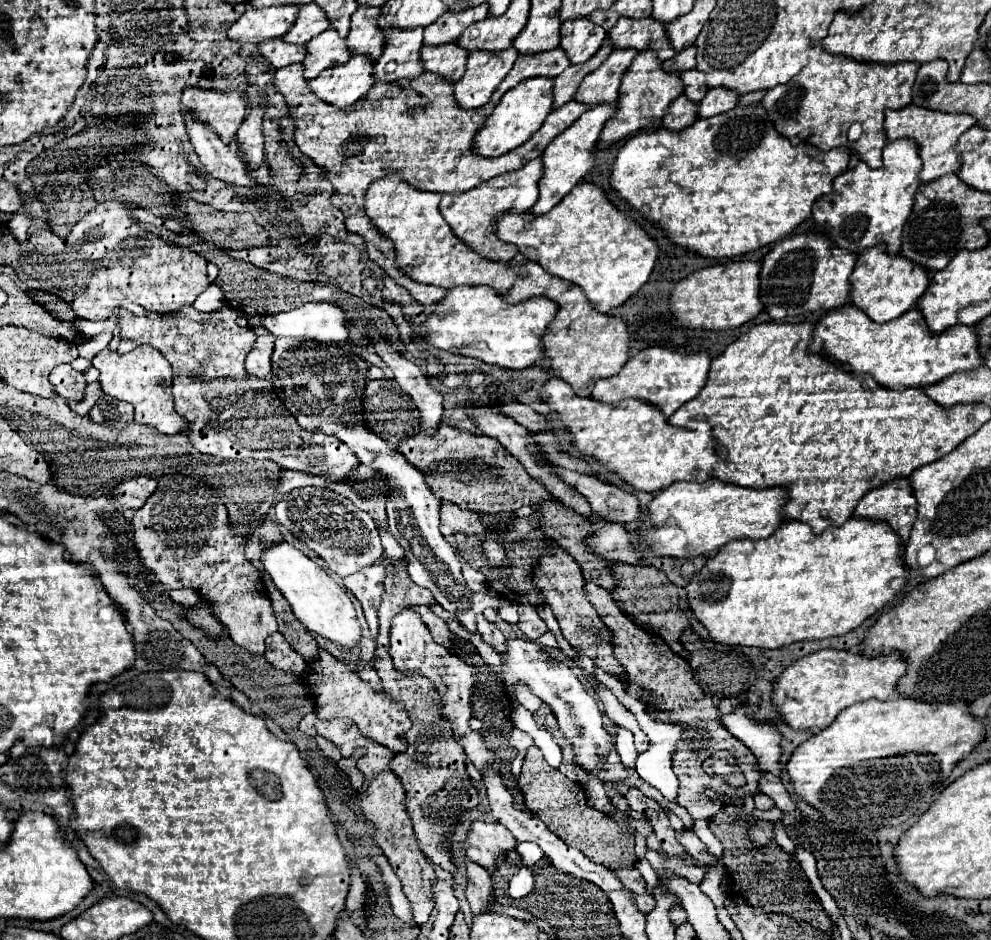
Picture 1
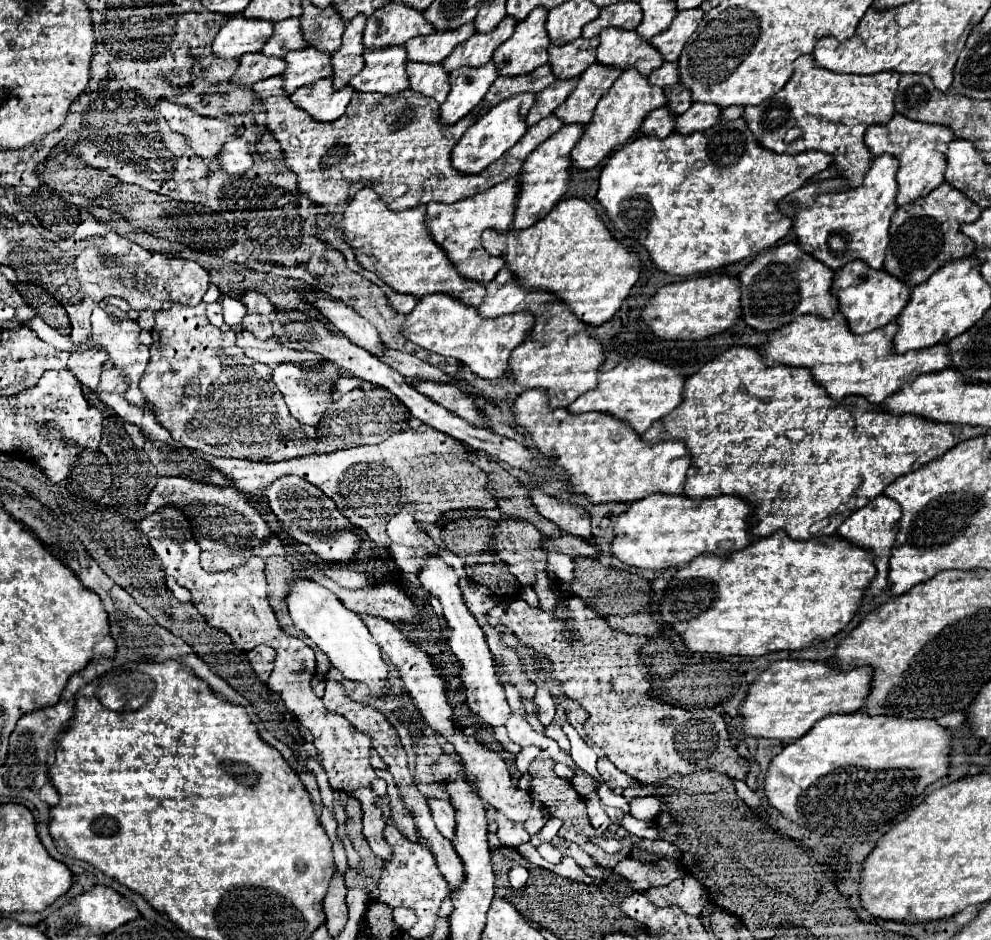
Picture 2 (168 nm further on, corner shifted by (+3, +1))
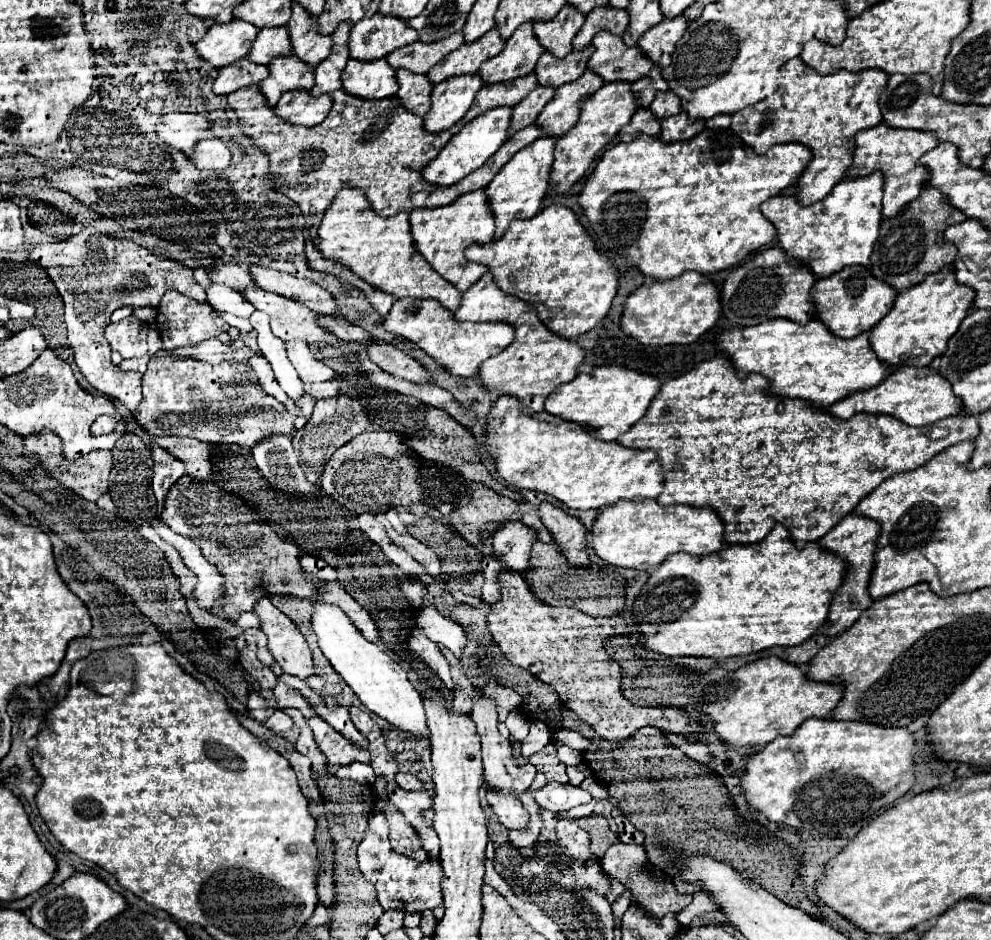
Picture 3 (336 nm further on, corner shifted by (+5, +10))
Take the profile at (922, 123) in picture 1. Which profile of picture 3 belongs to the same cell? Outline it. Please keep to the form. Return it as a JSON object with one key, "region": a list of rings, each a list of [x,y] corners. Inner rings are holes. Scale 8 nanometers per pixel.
{"region":[[[886,122],[860,130],[856,134],[856,150],[854,150],[854,162],[848,168],[848,178],[854,176],[866,176],[876,170],[884,174],[884,218],[892,218],[892,214],[898,214],[908,202],[918,198],[918,194],[928,186],[930,182],[930,170],[926,166],[920,166],[920,156],[928,150],[932,150],[938,144],[938,138],[934,132],[924,130],[910,130],[910,128],[890,128]]]}

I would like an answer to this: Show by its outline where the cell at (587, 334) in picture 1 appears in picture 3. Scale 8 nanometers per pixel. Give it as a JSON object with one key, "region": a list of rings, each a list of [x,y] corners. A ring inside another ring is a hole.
{"region":[[[484,274],[472,288],[468,288],[462,296],[460,308],[454,312],[458,320],[468,322],[508,322],[516,328],[514,342],[502,350],[500,354],[488,358],[480,366],[480,380],[484,386],[492,390],[500,390],[502,394],[518,396],[532,412],[542,412],[546,398],[556,392],[556,388],[564,382],[572,382],[578,374],[578,366],[582,364],[586,352],[578,346],[576,340],[562,338],[552,332],[544,322],[540,322],[536,308],[520,298],[504,294],[492,274]]]}

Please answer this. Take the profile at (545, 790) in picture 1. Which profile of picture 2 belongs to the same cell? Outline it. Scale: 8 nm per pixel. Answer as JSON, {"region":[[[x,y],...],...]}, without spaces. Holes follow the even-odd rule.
{"region":[[[541,752],[530,764],[528,772],[532,776],[532,785],[530,785],[532,795],[544,805],[544,809],[548,811],[548,815],[560,817],[560,819],[564,821],[562,829],[558,831],[558,835],[560,835],[562,839],[568,839],[568,841],[578,843],[578,845],[580,845],[598,865],[602,865],[602,867],[614,867],[618,861],[622,861],[624,857],[630,855],[630,851],[632,851],[632,841],[630,841],[628,837],[624,837],[624,847],[622,847],[622,851],[616,851],[616,853],[606,853],[604,849],[600,849],[600,847],[592,841],[592,839],[596,837],[596,831],[594,831],[594,827],[590,825],[584,797],[574,791],[574,787],[572,787],[570,781],[556,777],[554,772],[554,759],[552,759],[550,755]],[[546,773],[550,773],[550,775],[546,775]],[[544,775],[546,775],[546,777],[544,777]]]}

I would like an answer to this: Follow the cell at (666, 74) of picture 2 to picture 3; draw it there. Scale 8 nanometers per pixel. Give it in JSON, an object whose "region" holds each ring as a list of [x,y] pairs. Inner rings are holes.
{"region":[[[654,64],[652,70],[650,70],[650,74],[644,76],[644,78],[640,78],[640,80],[636,80],[632,84],[632,88],[634,88],[634,94],[642,100],[642,104],[648,106],[658,90],[666,90],[668,88],[668,82],[662,78],[660,66]]]}

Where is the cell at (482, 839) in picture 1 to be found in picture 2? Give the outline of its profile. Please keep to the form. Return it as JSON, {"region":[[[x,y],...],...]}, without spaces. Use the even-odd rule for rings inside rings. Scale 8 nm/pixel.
{"region":[[[428,799],[428,807],[438,831],[446,839],[454,839],[454,827],[450,827],[450,803],[444,799]]]}

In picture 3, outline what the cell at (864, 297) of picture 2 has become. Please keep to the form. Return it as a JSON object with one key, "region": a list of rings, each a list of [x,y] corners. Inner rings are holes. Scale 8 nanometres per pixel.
{"region":[[[844,266],[828,278],[818,278],[812,288],[818,318],[840,338],[852,338],[874,328],[894,306],[898,292],[884,280],[870,274],[866,266]]]}

